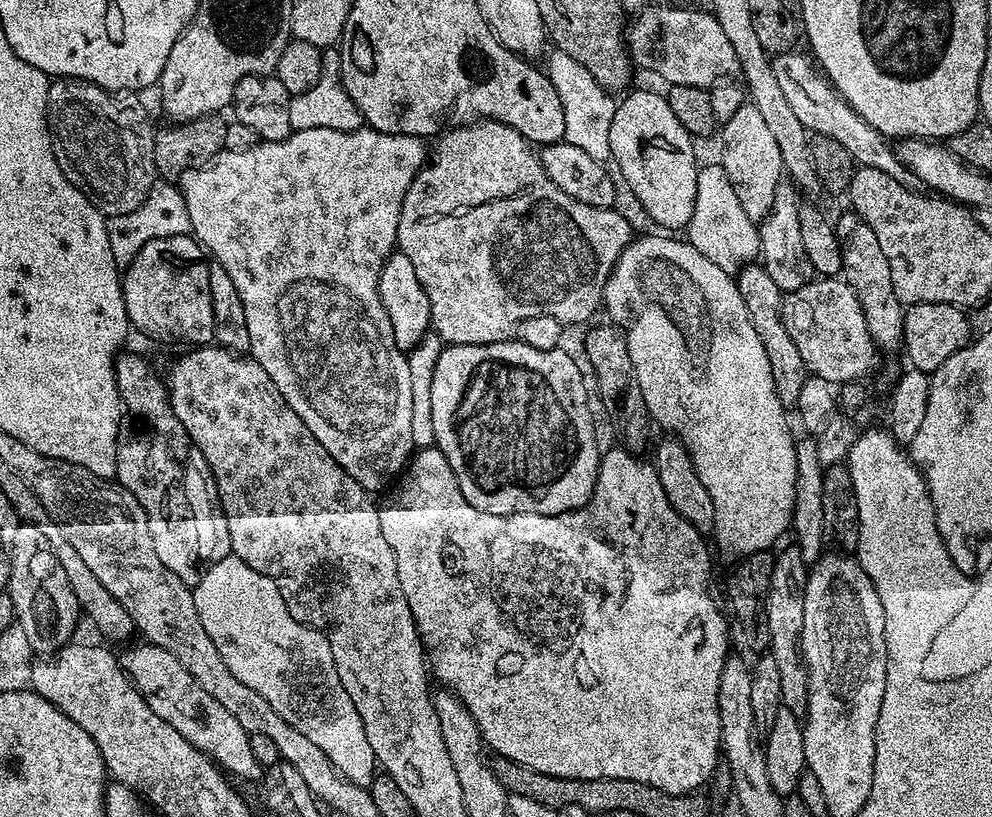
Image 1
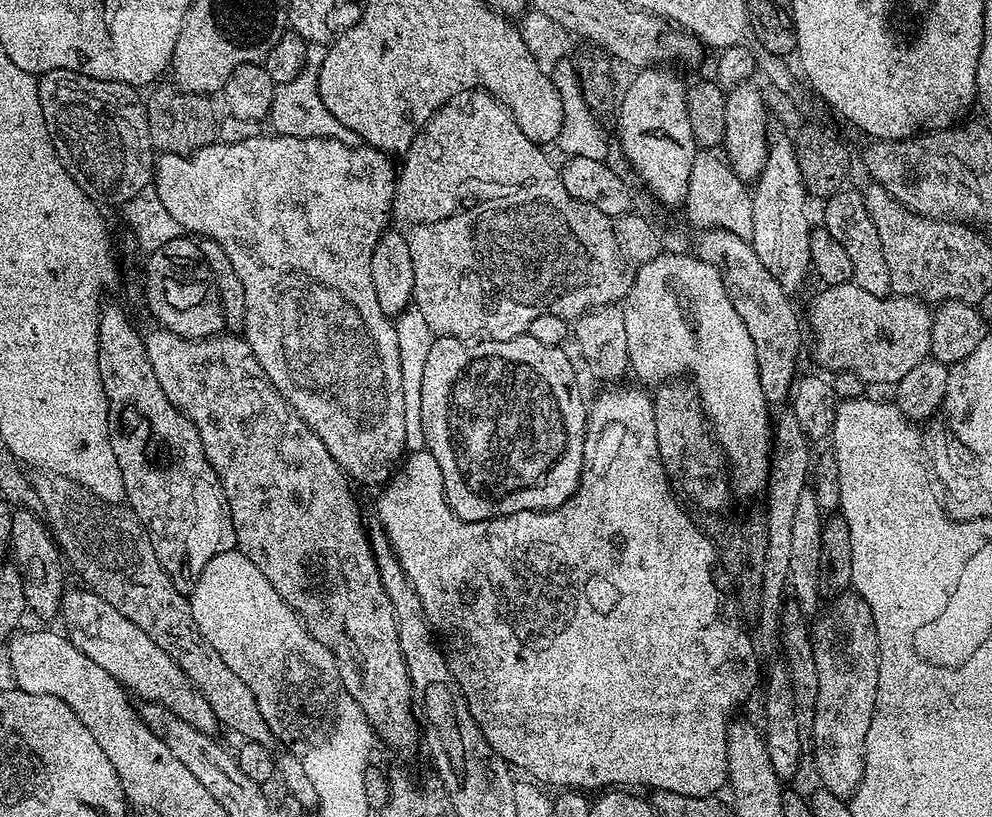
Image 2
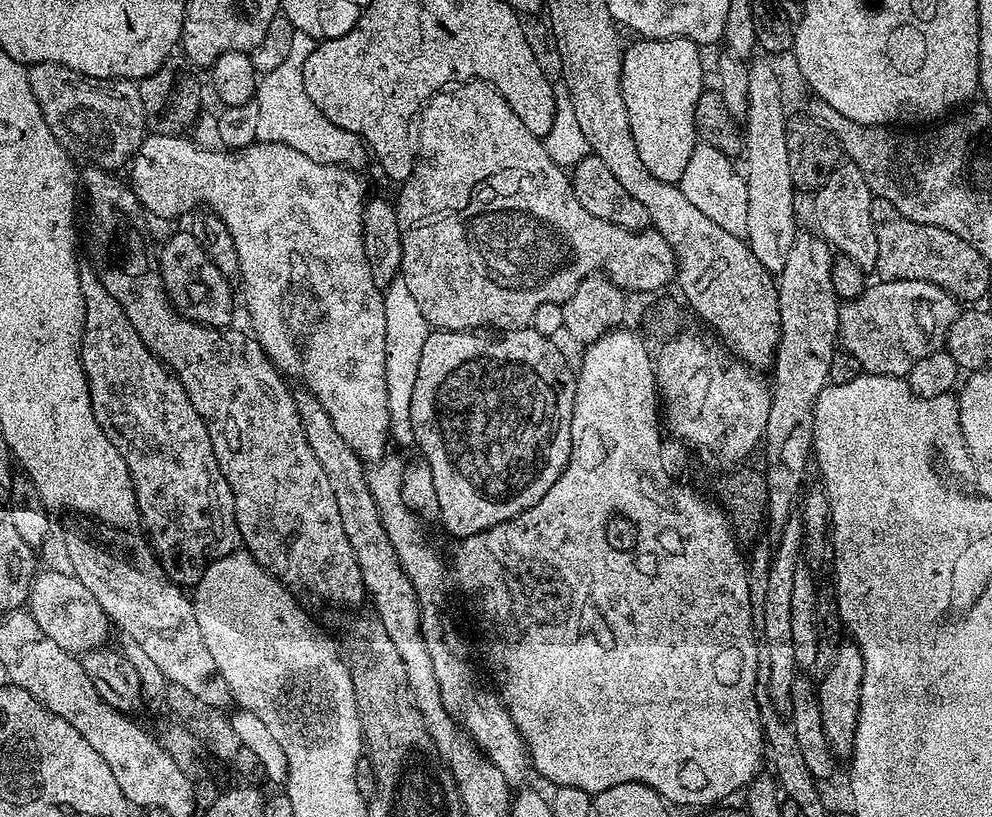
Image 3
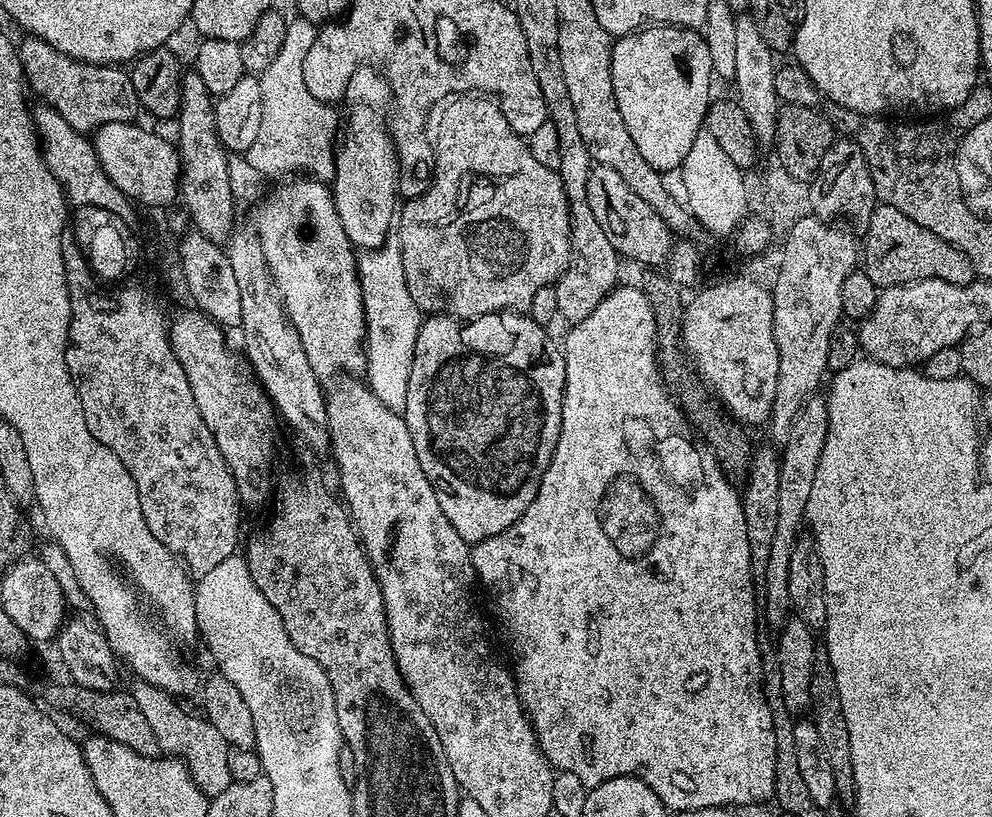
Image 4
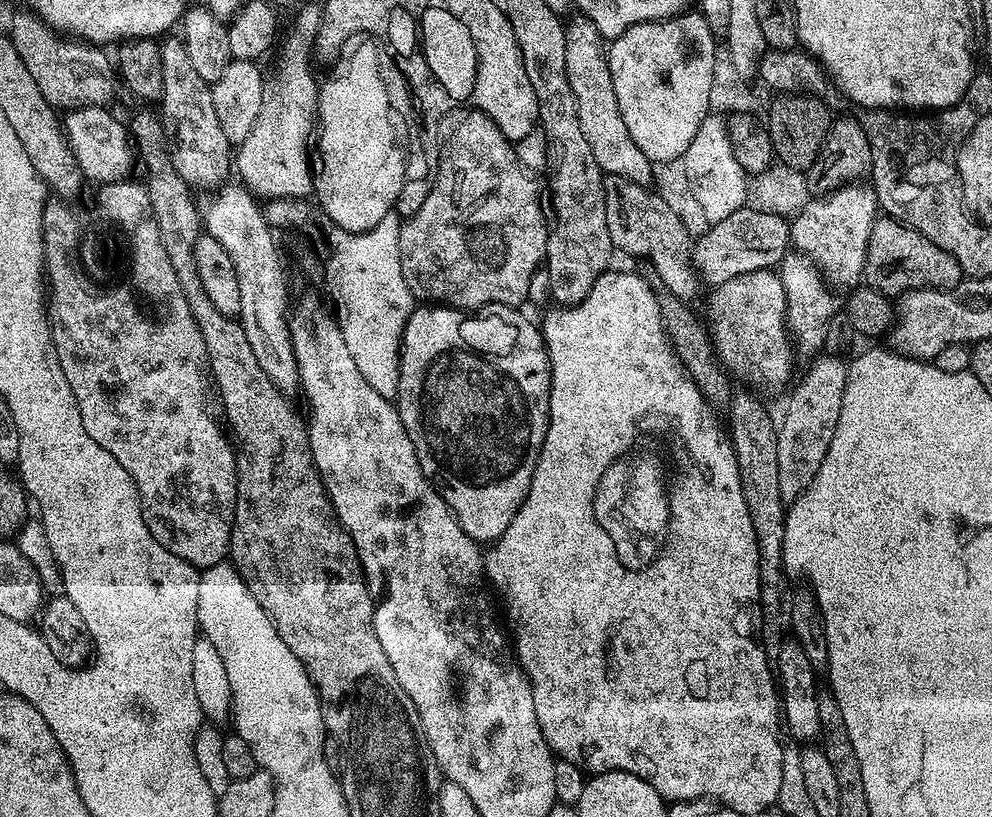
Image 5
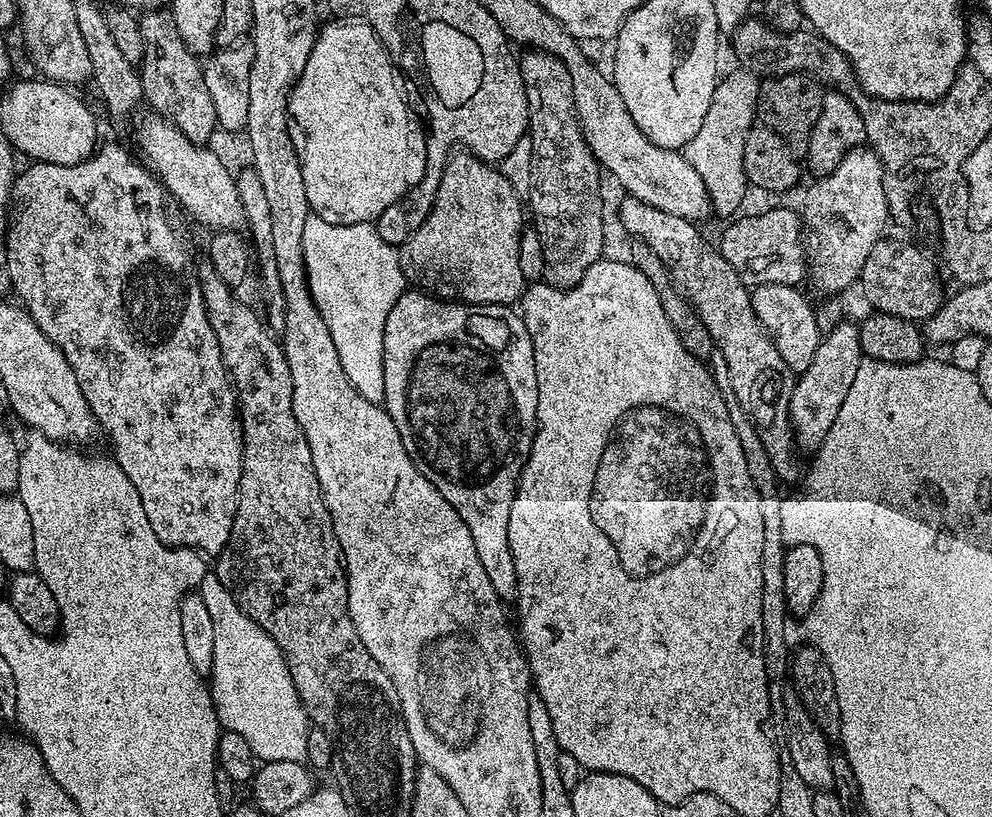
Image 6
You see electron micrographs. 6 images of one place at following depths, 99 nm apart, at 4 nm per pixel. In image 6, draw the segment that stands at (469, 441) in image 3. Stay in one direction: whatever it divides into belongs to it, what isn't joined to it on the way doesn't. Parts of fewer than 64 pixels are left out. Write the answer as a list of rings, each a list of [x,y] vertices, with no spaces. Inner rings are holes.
[[[423,290],[401,292],[398,302],[394,302],[394,310],[390,310],[390,318],[386,320],[384,327],[382,407],[390,414],[394,426],[398,426],[398,434],[402,434],[402,446],[406,446],[406,454],[410,454],[416,469],[426,474],[426,478],[435,486],[438,494],[442,494],[442,498],[446,498],[446,502],[450,502],[450,506],[458,510],[462,522],[466,522],[470,530],[470,538],[474,538],[474,550],[478,550],[478,558],[482,558],[482,566],[486,570],[486,575],[490,577],[490,583],[494,586],[494,594],[498,594],[502,602],[515,601],[518,574],[514,570],[514,554],[510,554],[508,541],[510,506],[514,506],[516,487],[520,484],[520,475],[524,464],[528,461],[532,440],[536,437],[536,415],[538,414],[538,374],[534,362],[534,346],[530,342],[530,334],[524,325],[523,315],[503,304],[461,304],[439,299]]]

